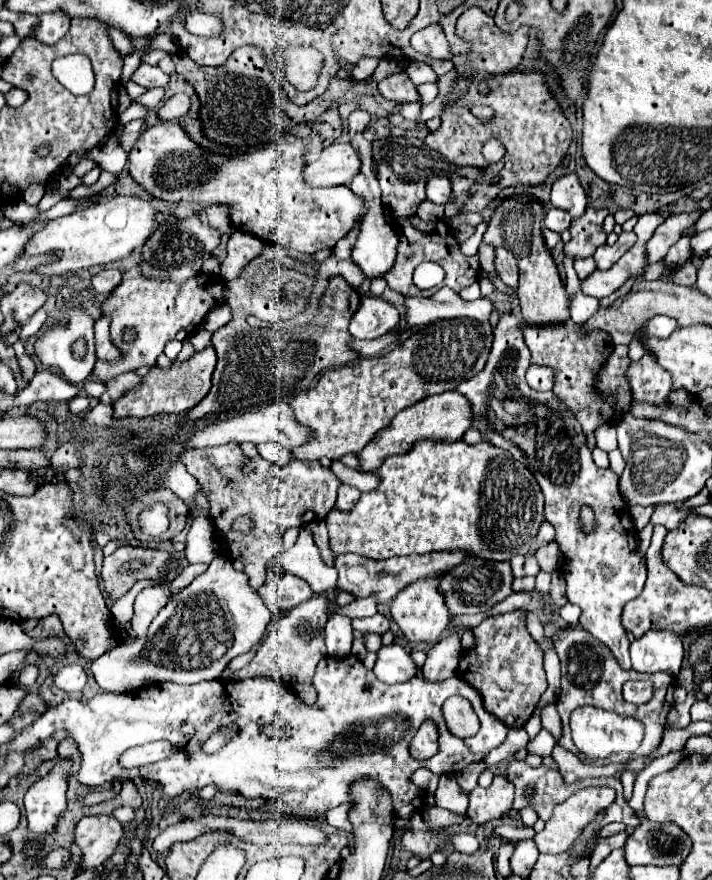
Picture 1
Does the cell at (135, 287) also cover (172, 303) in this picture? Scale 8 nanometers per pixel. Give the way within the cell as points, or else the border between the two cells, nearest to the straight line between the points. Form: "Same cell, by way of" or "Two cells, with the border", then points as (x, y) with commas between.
Same cell, by way of (143, 284)

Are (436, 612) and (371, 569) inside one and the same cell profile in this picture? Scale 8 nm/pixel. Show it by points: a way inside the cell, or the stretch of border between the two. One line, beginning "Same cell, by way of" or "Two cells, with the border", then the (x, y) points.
Two cells, with the border (389, 605), (396, 597), (396, 594), (412, 585), (416, 580), (435, 577)

